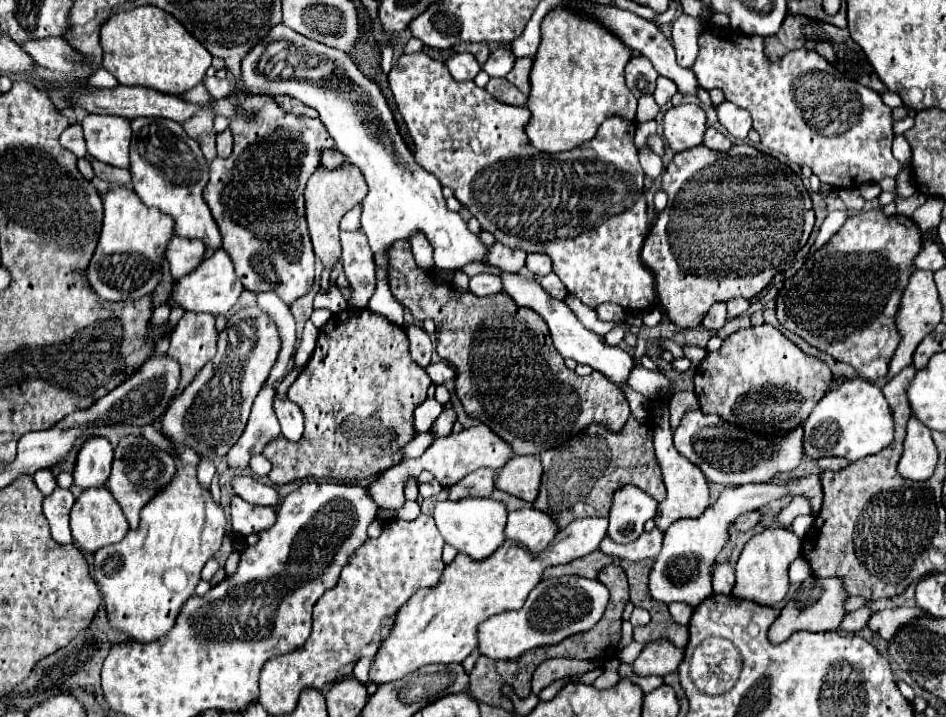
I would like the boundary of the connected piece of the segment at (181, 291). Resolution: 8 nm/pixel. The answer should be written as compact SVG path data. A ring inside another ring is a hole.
M217 250L211 258L201 262L197 270L173 282L171 296L167 298L167 306L183 308L185 312L207 312L213 316L225 316L235 306L241 292L243 292L243 284L239 282L235 268L231 266L231 258L227 258L225 250Z

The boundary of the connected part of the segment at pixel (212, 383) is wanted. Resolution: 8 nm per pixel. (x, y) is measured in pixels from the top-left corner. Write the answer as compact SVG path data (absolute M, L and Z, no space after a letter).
M243 308L229 316L227 328L219 334L217 354L203 366L195 382L175 398L165 416L163 430L167 436L189 444L201 456L225 456L241 438L255 396L263 388L281 350L281 338L275 322L259 308Z

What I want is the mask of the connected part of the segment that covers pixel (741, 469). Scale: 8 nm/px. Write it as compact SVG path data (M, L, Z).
M701 410L687 412L677 432L673 434L679 454L697 464L703 474L723 486L739 486L747 482L769 482L781 472L791 472L803 458L803 430L801 426L789 434L781 434L773 444L757 444L757 434L721 422L721 418L701 414Z

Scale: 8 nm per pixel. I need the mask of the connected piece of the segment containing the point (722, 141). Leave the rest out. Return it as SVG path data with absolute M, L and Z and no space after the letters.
M707 128L707 130L705 130L703 144L705 144L707 148L711 148L711 150L719 150L719 152L731 148L731 140L729 140L727 136L723 136L723 134L721 134L719 130L715 130L715 128Z

